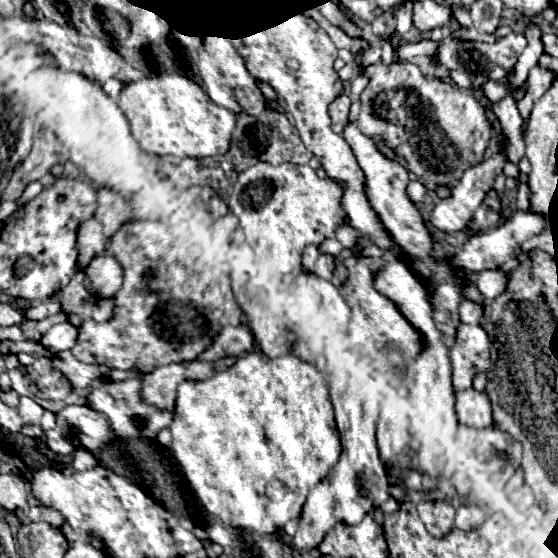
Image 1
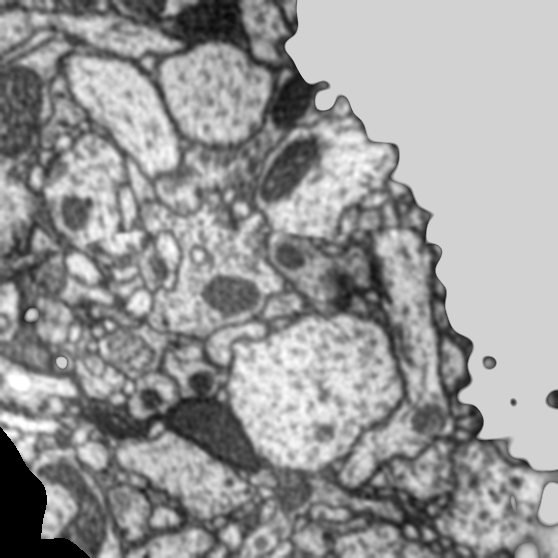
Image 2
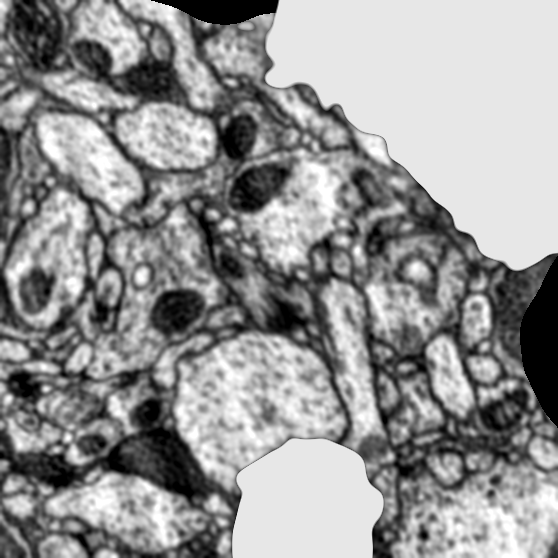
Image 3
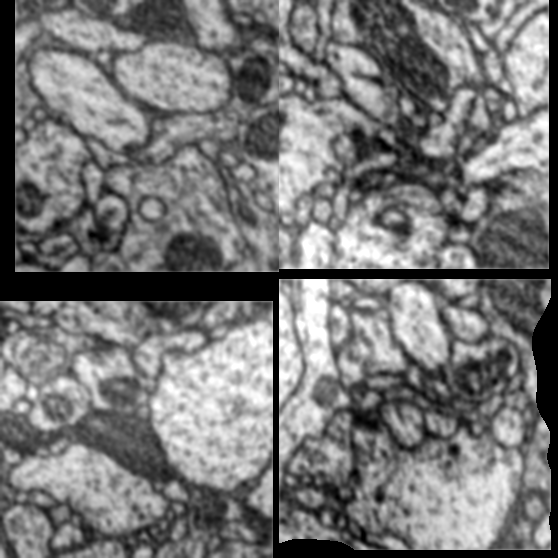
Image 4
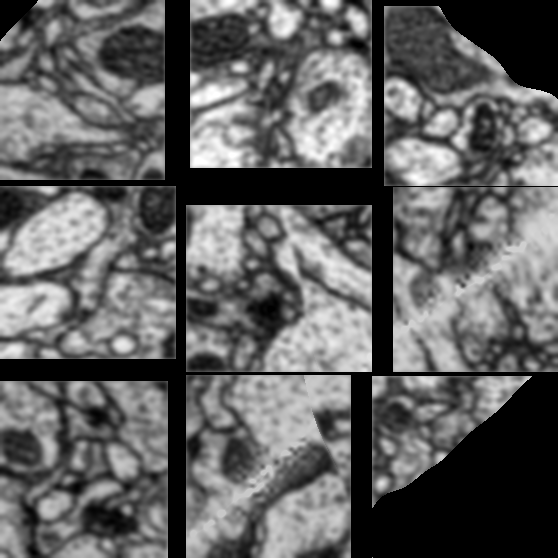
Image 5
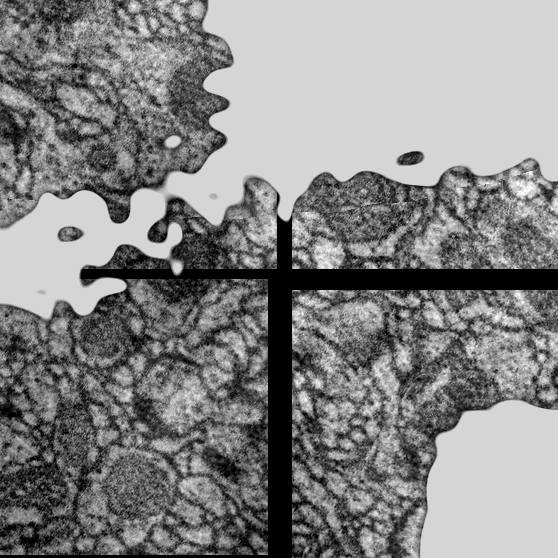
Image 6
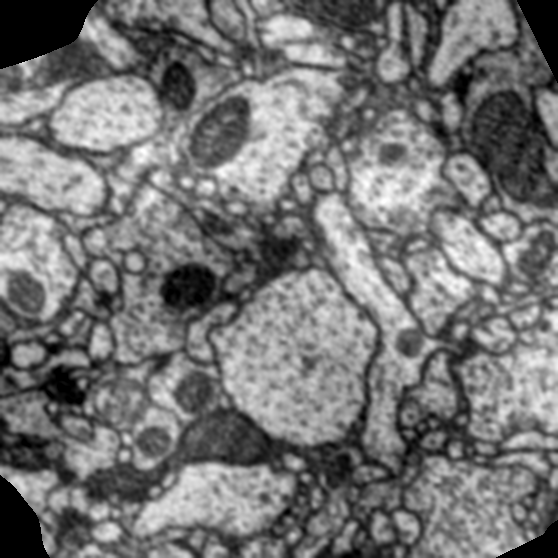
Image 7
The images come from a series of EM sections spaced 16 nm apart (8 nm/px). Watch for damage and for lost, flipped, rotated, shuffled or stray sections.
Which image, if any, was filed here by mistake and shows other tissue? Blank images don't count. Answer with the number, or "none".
6

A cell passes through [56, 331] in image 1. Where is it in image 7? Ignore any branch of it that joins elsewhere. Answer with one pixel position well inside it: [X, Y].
[102, 346]

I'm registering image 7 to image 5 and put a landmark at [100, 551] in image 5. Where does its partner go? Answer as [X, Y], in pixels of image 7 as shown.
[44, 411]

